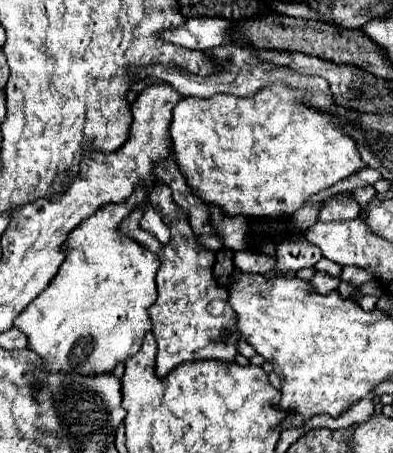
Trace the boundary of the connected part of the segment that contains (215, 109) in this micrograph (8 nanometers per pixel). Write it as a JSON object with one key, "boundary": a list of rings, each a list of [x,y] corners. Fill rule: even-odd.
{"boundary":[[[282,83],[264,87],[250,99],[232,95],[214,95],[210,99],[184,97],[174,107],[170,137],[180,171],[192,191],[202,201],[218,205],[228,217],[290,217],[312,195],[366,167],[356,151],[356,143],[344,135],[338,119],[294,101],[292,91]]]}

